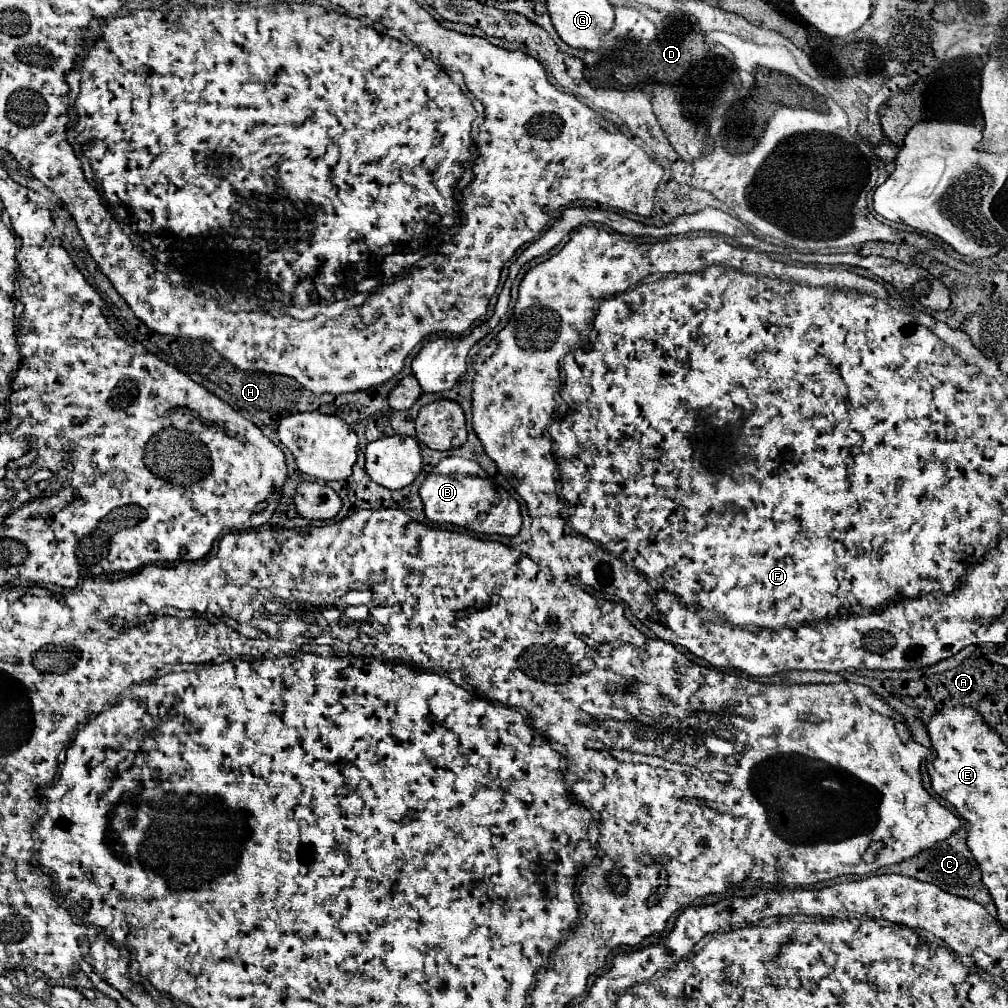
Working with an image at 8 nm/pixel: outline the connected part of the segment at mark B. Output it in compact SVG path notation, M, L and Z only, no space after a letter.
M458 456L444 458L434 466L434 470L420 486L420 498L424 504L426 518L438 524L466 528L476 534L516 536L522 526L518 502L506 490L498 490L488 478L472 476L468 472L482 472L482 468L476 462Z

